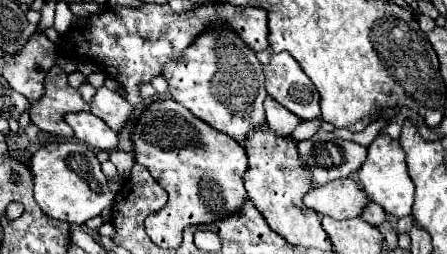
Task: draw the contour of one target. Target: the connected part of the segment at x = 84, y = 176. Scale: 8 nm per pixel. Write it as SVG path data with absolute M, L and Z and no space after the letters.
M50 143L34 153L30 169L34 175L34 199L52 219L84 225L88 219L102 215L104 209L112 209L114 205L114 193L100 169L100 161L94 149L84 143Z

